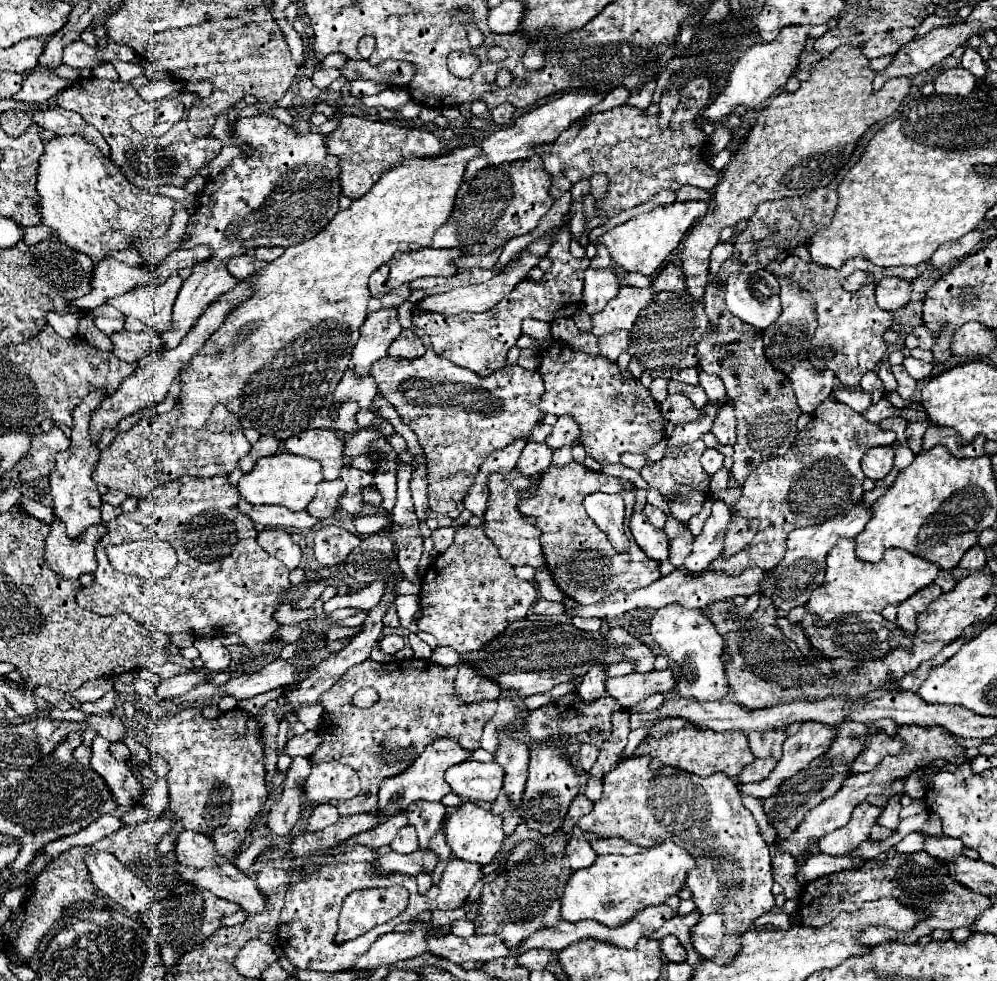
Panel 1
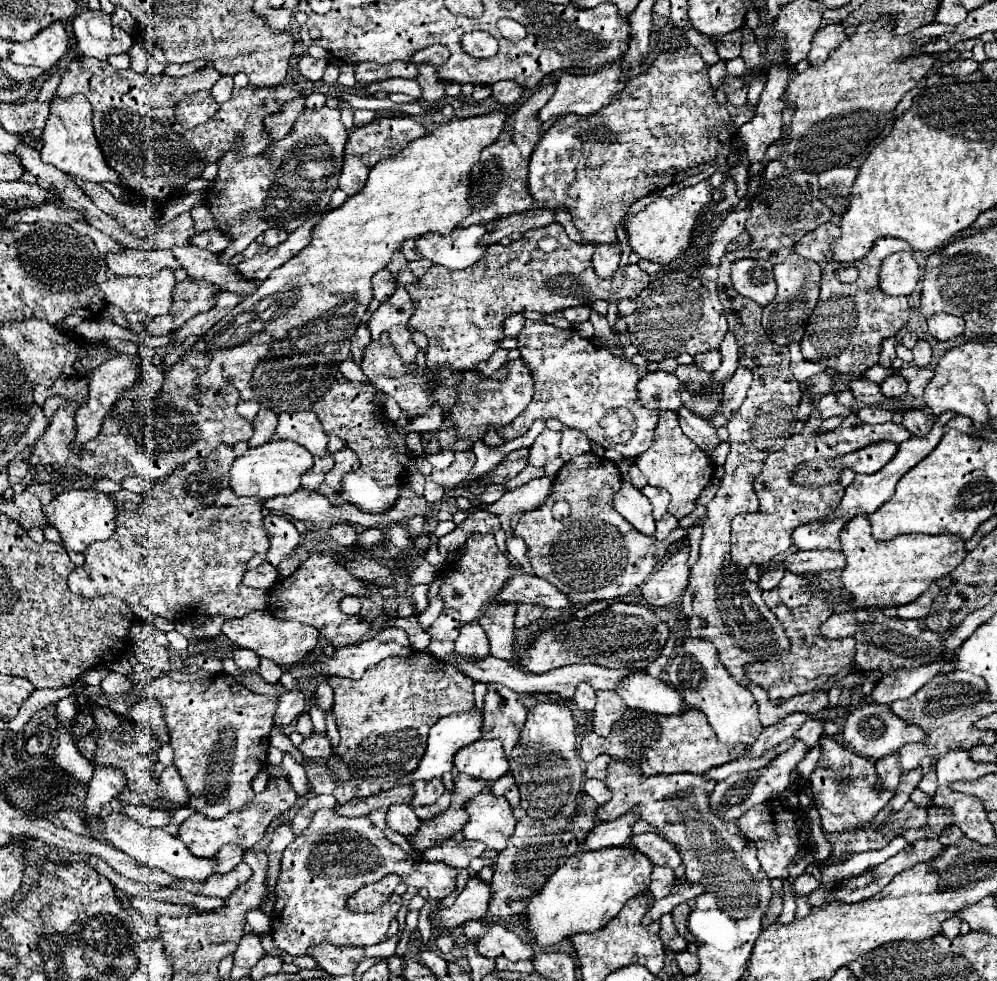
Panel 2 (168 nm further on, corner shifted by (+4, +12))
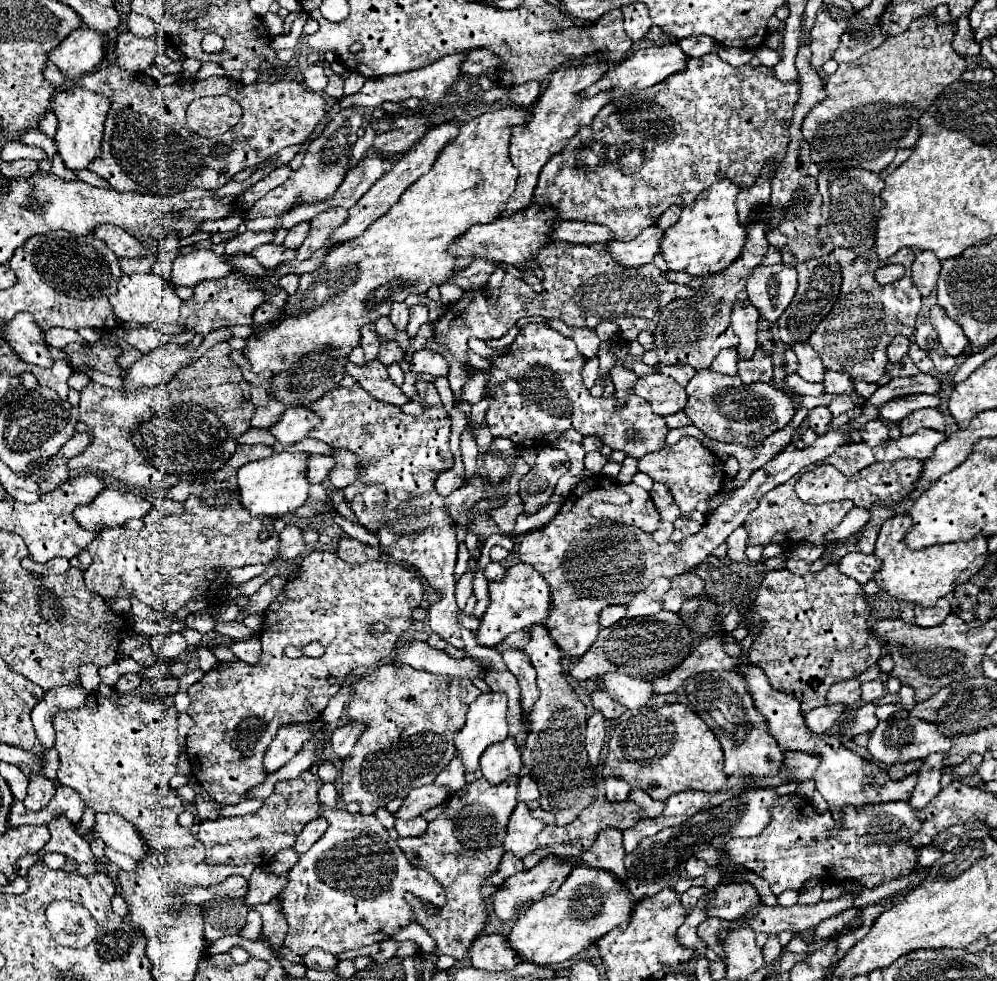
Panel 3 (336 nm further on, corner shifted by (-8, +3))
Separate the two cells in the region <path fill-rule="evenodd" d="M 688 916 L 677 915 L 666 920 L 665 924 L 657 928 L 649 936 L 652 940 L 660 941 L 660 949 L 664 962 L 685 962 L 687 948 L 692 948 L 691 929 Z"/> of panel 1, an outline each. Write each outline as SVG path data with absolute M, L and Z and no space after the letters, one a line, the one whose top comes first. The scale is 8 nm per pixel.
M677 915L673 916L671 919L666 920L665 924L657 928L649 936L652 940L661 941L666 936L673 935L676 936L677 940L680 940L680 943L684 945L684 948L692 948L692 938L691 938L691 929L693 925L688 922L688 916Z
M669 935L660 941L660 949L664 957L664 962L685 962L686 948L680 943L680 940L676 939L676 936Z

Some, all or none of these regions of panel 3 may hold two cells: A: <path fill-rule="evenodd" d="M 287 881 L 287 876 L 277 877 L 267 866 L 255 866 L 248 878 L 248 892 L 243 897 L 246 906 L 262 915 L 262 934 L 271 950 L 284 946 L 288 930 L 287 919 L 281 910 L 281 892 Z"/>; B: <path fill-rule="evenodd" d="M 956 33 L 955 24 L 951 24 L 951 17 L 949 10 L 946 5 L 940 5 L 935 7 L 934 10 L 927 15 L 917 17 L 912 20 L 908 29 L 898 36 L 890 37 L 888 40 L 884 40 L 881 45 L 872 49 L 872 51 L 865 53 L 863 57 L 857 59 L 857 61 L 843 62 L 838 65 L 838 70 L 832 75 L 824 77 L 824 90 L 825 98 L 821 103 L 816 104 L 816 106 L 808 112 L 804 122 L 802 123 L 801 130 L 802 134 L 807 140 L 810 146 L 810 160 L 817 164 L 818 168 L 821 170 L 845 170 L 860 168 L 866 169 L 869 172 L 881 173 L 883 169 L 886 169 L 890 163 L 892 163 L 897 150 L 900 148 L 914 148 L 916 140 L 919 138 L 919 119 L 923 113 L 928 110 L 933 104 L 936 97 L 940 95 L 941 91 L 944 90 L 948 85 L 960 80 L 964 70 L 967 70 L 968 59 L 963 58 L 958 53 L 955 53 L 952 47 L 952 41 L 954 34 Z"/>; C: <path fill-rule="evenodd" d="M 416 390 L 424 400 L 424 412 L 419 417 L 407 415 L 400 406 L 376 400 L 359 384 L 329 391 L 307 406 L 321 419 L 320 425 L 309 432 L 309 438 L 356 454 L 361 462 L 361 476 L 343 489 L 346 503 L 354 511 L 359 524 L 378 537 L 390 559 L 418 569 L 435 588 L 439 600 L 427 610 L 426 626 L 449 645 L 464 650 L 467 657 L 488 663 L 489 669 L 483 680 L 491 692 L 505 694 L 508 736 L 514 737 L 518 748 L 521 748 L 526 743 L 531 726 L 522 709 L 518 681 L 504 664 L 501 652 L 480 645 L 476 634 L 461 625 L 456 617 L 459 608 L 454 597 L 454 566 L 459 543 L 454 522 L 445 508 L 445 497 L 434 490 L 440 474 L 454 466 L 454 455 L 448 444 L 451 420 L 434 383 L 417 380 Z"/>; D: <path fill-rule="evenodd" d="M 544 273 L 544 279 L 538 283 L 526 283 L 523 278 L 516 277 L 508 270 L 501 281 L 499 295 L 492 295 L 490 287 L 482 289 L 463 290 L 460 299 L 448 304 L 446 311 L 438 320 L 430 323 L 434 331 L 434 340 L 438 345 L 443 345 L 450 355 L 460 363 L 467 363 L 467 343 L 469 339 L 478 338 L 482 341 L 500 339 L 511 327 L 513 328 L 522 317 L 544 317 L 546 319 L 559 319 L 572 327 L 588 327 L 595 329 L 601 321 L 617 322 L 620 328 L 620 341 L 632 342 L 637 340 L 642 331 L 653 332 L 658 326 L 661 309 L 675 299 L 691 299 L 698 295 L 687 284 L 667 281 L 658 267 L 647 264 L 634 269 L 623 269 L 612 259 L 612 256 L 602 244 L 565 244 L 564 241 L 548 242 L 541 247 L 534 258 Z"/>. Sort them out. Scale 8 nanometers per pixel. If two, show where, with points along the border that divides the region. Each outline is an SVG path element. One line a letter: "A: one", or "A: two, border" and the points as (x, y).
A: two, border (280, 894), (277, 893), (265, 903), (258, 903), (252, 907)
B: one
C: one
D: one

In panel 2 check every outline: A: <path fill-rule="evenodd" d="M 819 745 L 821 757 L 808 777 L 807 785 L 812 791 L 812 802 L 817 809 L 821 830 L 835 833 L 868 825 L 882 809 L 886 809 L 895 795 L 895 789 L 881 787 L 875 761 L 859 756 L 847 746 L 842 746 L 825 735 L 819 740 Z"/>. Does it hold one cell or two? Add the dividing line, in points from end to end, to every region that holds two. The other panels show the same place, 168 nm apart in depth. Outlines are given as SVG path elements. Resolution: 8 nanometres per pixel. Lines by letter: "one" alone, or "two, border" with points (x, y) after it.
A: one

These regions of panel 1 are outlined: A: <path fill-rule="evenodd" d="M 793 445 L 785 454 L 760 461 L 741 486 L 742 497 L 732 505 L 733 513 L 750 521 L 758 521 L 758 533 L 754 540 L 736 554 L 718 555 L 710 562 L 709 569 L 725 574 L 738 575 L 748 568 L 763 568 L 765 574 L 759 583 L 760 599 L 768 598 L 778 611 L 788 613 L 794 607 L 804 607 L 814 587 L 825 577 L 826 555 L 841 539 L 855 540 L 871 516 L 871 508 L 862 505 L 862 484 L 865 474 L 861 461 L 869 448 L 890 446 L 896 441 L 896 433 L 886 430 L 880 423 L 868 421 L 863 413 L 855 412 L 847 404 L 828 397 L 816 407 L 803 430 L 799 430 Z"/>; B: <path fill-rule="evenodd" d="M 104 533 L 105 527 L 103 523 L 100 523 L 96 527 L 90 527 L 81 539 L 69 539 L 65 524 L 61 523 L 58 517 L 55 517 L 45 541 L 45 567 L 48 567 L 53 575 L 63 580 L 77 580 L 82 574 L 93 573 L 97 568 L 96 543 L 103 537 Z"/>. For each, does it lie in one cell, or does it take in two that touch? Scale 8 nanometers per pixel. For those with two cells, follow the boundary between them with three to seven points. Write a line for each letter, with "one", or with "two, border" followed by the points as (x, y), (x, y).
A: two, border (861, 503), (824, 521), (793, 529), (786, 536), (781, 558), (765, 571)
B: one

